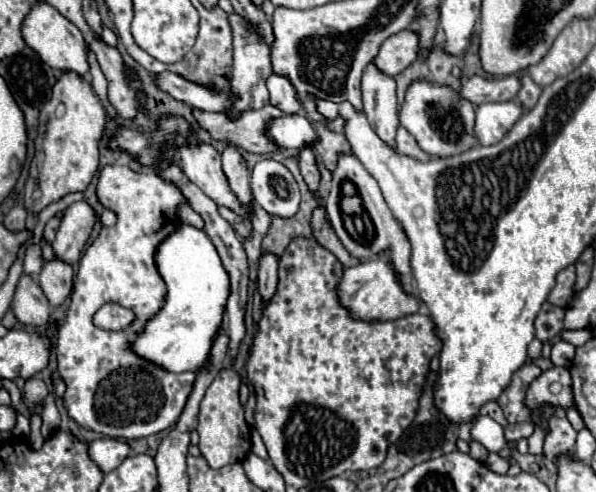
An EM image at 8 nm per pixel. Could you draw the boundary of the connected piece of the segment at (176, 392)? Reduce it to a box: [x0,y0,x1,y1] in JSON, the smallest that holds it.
[57,165,195,439]

